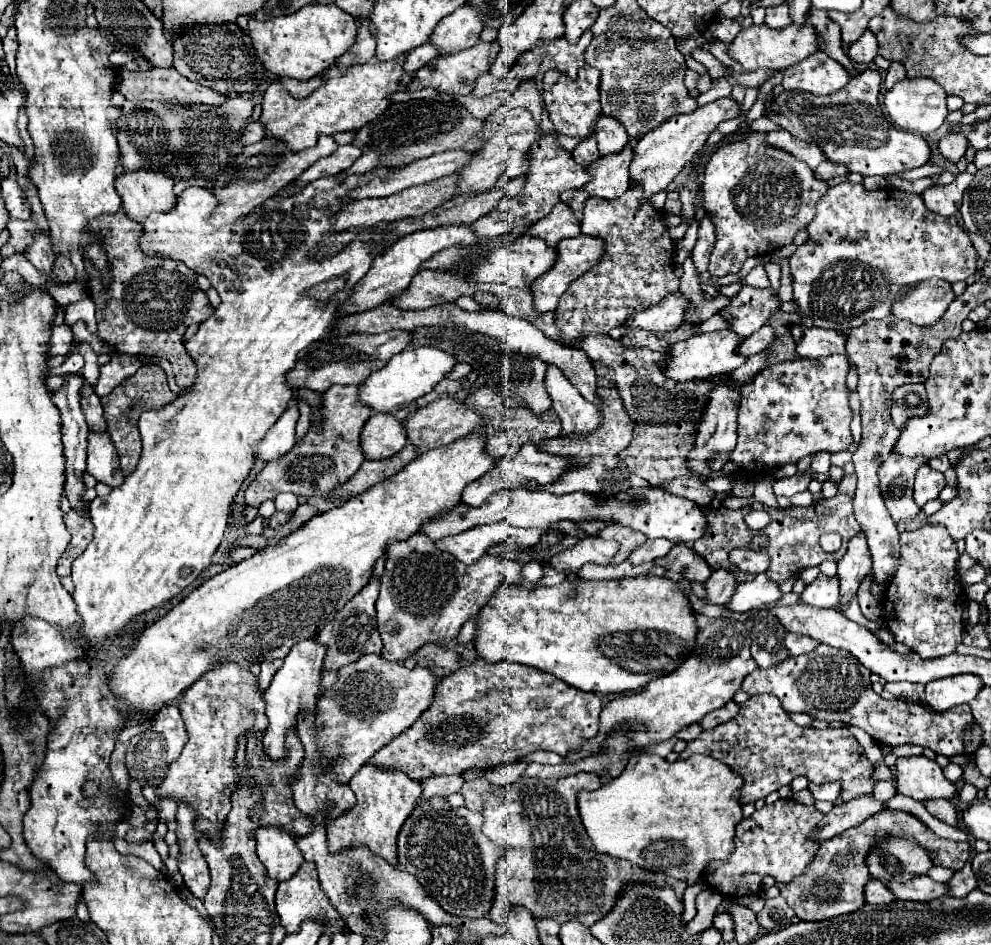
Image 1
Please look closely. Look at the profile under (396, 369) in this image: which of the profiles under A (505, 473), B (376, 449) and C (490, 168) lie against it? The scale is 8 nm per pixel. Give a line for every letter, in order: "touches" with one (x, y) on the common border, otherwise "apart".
A: apart
B: touches (381, 412)
C: apart

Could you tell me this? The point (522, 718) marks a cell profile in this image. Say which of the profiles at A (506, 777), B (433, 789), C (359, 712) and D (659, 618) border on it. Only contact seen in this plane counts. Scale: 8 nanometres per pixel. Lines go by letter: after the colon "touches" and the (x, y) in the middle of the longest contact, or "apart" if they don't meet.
A: touches (502, 763)
B: touches (440, 774)
C: touches (409, 726)
D: touches (541, 671)

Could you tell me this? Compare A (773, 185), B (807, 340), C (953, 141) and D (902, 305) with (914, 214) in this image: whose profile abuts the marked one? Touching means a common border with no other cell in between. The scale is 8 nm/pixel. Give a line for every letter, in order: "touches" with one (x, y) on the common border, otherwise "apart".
A: touches (815, 206)
B: touches (829, 328)
C: apart
D: touches (918, 284)

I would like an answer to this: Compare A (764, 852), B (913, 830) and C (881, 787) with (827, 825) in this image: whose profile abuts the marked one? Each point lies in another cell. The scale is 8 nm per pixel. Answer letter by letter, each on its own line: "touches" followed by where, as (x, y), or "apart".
A: touches (811, 832)
B: touches (852, 827)
C: touches (877, 799)

